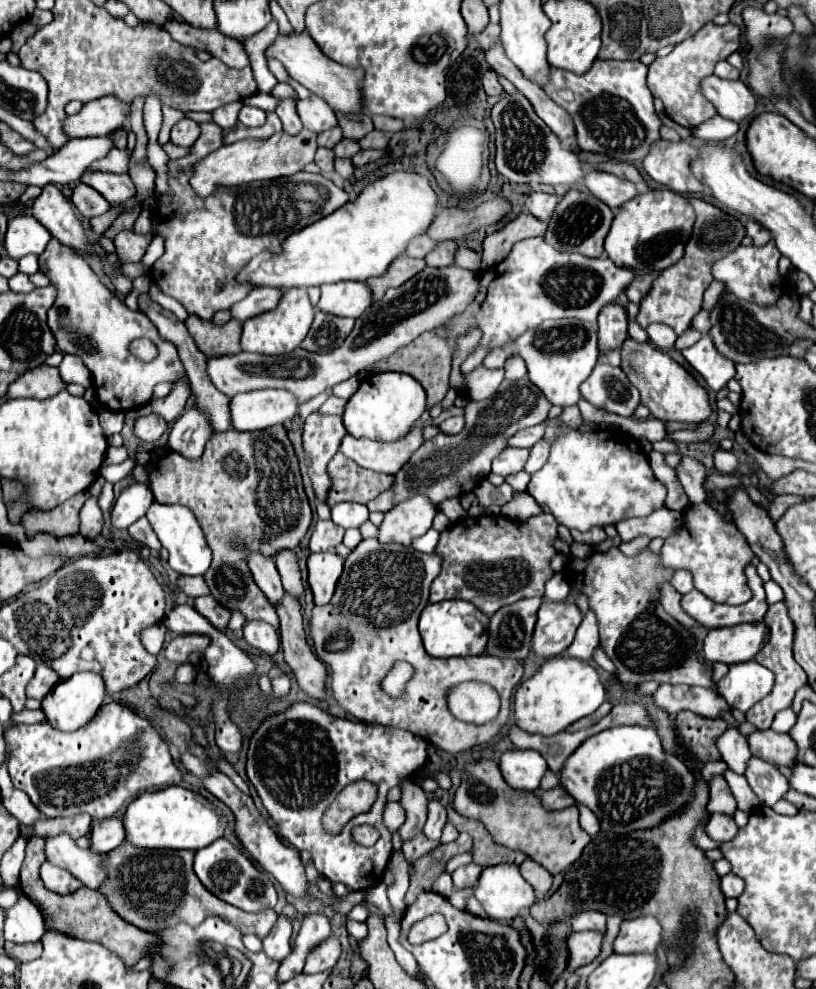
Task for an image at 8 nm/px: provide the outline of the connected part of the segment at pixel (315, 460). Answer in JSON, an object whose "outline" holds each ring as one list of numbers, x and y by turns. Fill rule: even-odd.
{"outline":[[311,413,305,419,303,449,311,459,309,477,313,481,313,491,319,503,325,503,325,497,329,495,331,477,327,473,327,463,337,453,341,439,345,435,347,435,347,429,341,417]]}

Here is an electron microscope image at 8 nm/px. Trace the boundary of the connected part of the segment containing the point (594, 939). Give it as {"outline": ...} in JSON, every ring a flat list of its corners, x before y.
{"outline":[[597,931,571,933,569,935,569,969,565,969,565,971,575,971,583,965,589,965,601,953,601,939,603,939,603,933,597,933]]}

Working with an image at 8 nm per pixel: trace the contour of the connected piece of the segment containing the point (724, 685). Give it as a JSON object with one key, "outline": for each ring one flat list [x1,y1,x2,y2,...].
{"outline":[[755,661,731,665,727,675,717,683,717,691,739,711,749,711,761,697,773,689,773,673]]}

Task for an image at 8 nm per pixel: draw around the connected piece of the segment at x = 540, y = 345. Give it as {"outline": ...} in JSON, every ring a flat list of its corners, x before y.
{"outline":[[581,319,543,321,537,329,527,329,521,337,517,337,517,341,511,341,501,349,491,349,483,365,487,365,489,369,503,367,505,359,511,355,519,355,525,359,529,381,537,385,537,389,541,389,541,393,547,401,551,401,551,405,575,405,581,399,579,385,591,375,597,363,597,325]]}

